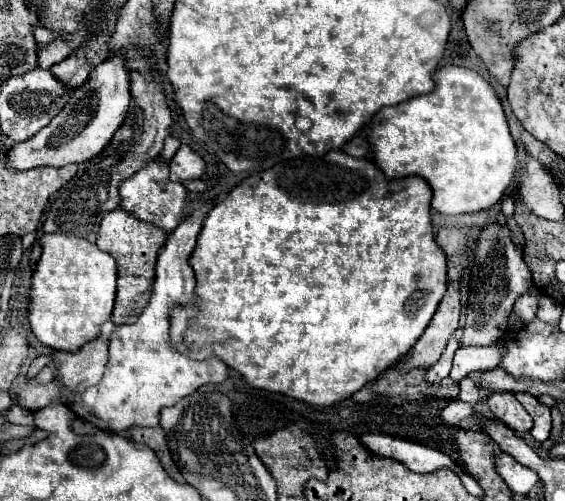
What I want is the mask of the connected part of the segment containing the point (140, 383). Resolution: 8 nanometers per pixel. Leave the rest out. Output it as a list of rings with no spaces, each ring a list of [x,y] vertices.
[[[201,201],[201,205],[197,209],[193,209],[167,237],[163,249],[159,251],[159,257],[157,257],[157,275],[155,275],[155,289],[153,289],[153,295],[151,295],[151,301],[149,305],[143,309],[143,313],[139,315],[137,323],[133,325],[119,325],[115,331],[113,331],[113,337],[111,337],[111,345],[109,345],[109,363],[107,363],[107,369],[105,369],[105,375],[103,379],[89,387],[85,393],[71,393],[71,391],[63,391],[59,397],[59,383],[57,381],[51,381],[47,385],[35,385],[33,379],[25,379],[21,377],[23,381],[19,383],[19,389],[17,389],[17,403],[23,407],[23,409],[29,409],[29,411],[39,411],[43,407],[47,407],[51,403],[51,399],[61,399],[65,401],[75,413],[77,417],[93,423],[95,427],[103,429],[103,431],[111,431],[111,433],[121,433],[121,431],[127,431],[129,427],[133,425],[139,425],[139,427],[157,427],[159,425],[159,411],[163,407],[171,407],[175,405],[177,401],[181,401],[183,397],[191,395],[195,389],[199,389],[201,385],[205,383],[223,383],[227,379],[227,365],[219,359],[203,359],[203,361],[195,361],[195,359],[189,359],[187,355],[171,349],[167,345],[169,341],[169,311],[171,311],[171,305],[191,305],[195,301],[195,273],[189,265],[189,257],[195,249],[195,241],[197,241],[197,235],[203,227],[203,217],[207,215],[207,211],[213,207],[213,201]]]

